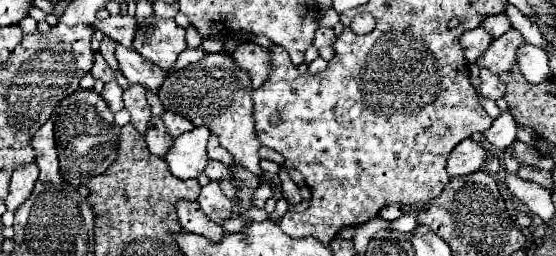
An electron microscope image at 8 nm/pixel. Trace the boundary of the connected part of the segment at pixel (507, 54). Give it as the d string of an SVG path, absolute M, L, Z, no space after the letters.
M510 29L508 33L492 41L488 51L476 61L476 65L488 67L494 73L510 71L512 65L516 63L516 47L520 47L520 43L526 43L522 33L516 29Z

